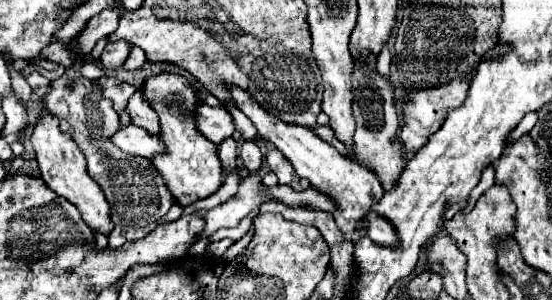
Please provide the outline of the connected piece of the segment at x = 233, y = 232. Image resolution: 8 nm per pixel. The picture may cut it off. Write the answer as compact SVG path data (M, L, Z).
M252 212L249 216L246 216L237 227L221 228L219 232L215 232L215 234L211 236L211 242L213 242L213 240L221 240L221 238L229 238L231 240L241 239L245 235L245 232L248 232L251 222L256 215L257 214Z

